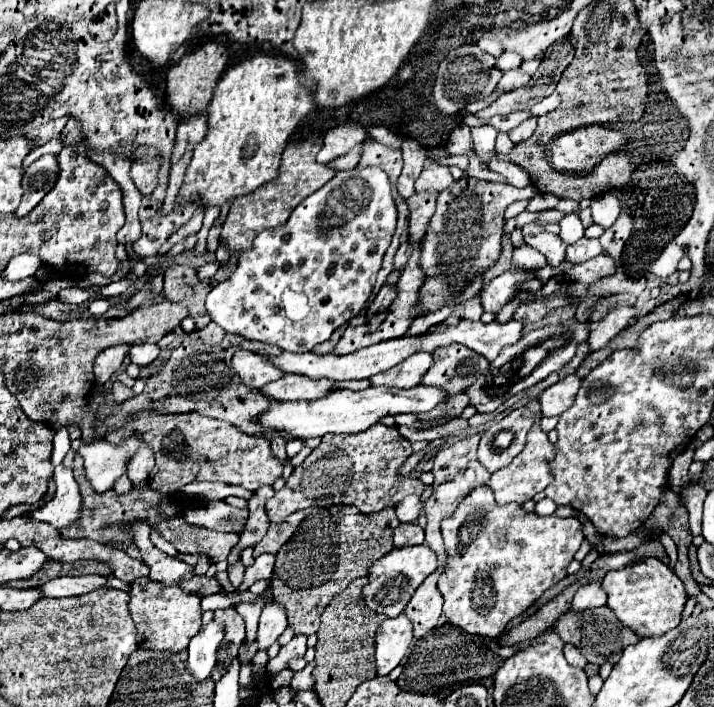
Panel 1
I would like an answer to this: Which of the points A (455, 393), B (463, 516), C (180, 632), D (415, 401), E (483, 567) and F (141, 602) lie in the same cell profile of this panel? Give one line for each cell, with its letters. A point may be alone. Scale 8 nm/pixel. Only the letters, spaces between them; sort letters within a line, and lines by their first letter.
A
B E
C F
D

